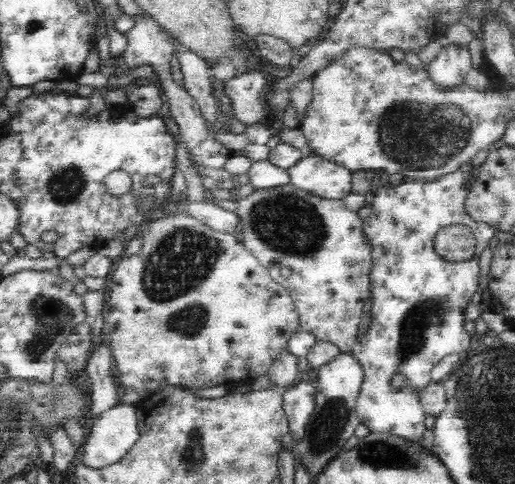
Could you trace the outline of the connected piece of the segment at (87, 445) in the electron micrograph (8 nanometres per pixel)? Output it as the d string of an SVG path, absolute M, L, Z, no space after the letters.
M136 401L122 402L120 405L107 409L94 423L86 427L85 441L82 447L83 463L91 468L103 468L122 461L140 437L141 417L141 405Z

